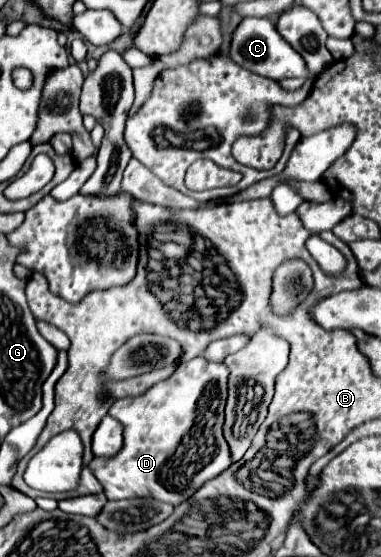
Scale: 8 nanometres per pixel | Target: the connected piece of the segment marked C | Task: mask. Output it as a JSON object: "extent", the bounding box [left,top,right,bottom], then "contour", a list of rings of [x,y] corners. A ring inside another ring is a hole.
{"extent":[229,17,311,81],"contour":[[[245,17],[233,33],[229,57],[237,65],[241,65],[241,67],[245,67],[245,69],[249,69],[257,75],[269,77],[273,81],[281,81],[281,79],[287,79],[287,77],[311,79],[311,73],[307,71],[307,65],[303,63],[303,57],[291,45],[287,45],[287,41],[283,41],[283,37],[277,33],[275,23],[271,19]]]}

